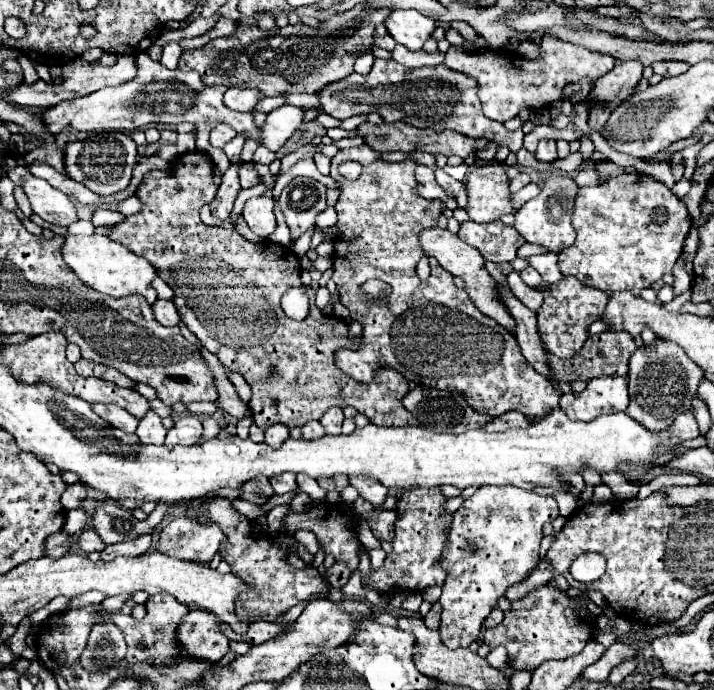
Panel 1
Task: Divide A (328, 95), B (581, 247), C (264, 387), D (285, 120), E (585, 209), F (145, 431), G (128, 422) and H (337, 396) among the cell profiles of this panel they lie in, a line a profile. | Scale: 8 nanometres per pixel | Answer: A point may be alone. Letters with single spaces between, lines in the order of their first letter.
A
B E
C H
D
F
G

